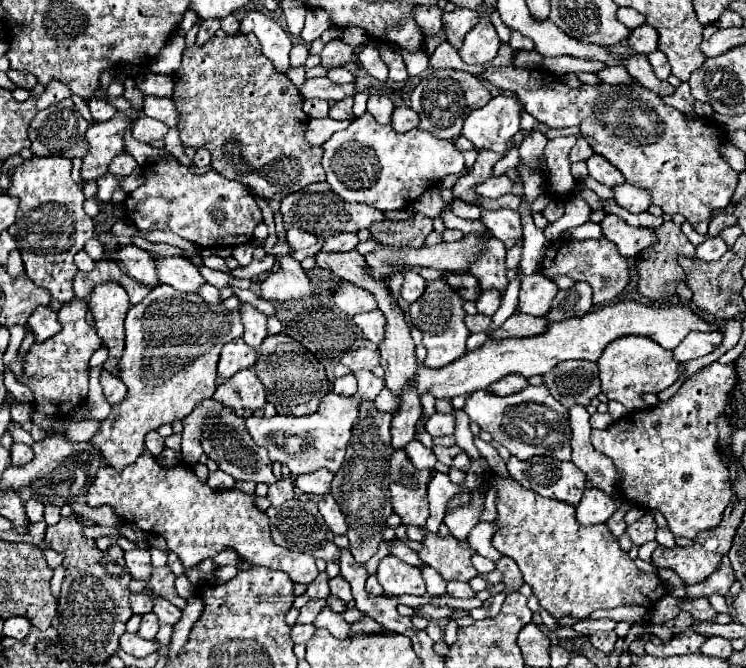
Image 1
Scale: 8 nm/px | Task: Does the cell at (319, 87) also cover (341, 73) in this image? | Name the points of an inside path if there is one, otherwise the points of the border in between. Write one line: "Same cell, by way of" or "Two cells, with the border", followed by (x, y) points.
Two cells, with the border (327, 77), (329, 78), (329, 80), (332, 80), (334, 83), (337, 84), (346, 84), (349, 82), (354, 82)

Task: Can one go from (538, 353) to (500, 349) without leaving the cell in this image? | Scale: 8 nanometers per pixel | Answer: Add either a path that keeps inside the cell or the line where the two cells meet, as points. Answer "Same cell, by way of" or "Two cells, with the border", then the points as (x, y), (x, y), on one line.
Same cell, by way of (533, 355), (520, 349)

